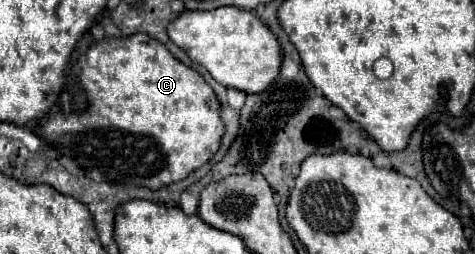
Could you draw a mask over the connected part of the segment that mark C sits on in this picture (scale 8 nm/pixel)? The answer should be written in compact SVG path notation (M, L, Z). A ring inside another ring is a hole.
M147 32L117 38L117 44L115 40L93 44L87 54L79 56L79 68L79 80L89 96L91 106L83 114L55 114L45 124L37 126L37 130L43 142L53 146L57 154L75 158L85 168L85 174L93 180L159 190L187 178L187 174L207 164L219 150L225 124L221 120L221 104L217 94L195 68L179 62Z

